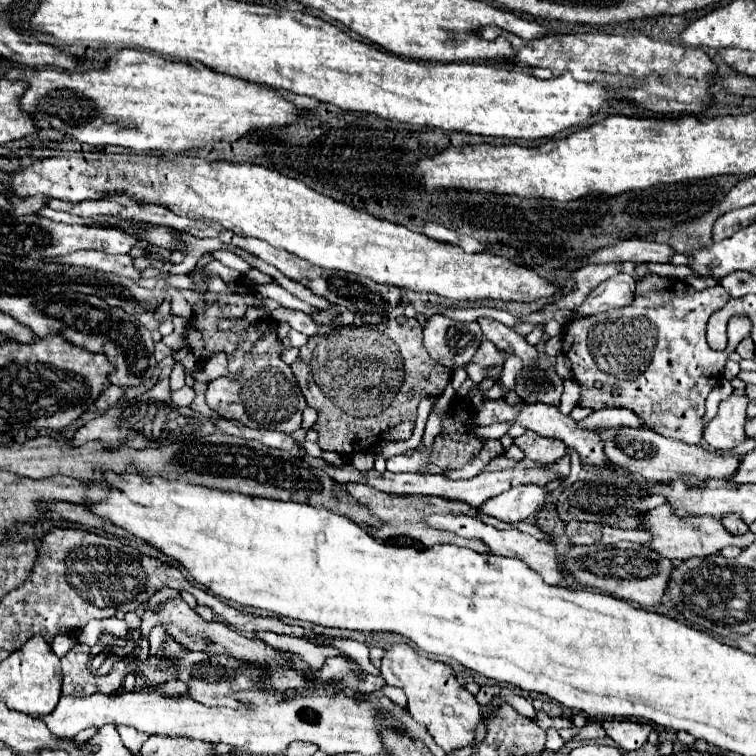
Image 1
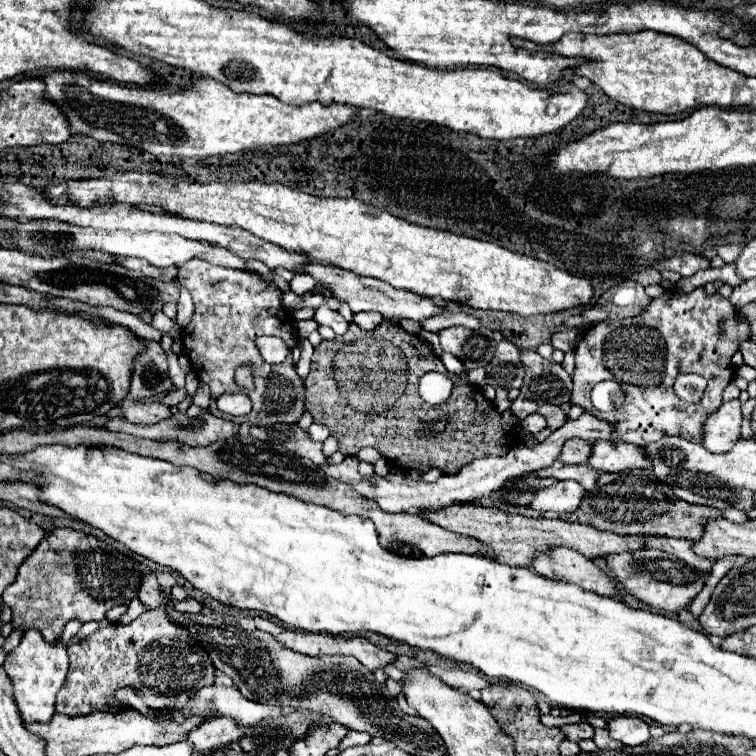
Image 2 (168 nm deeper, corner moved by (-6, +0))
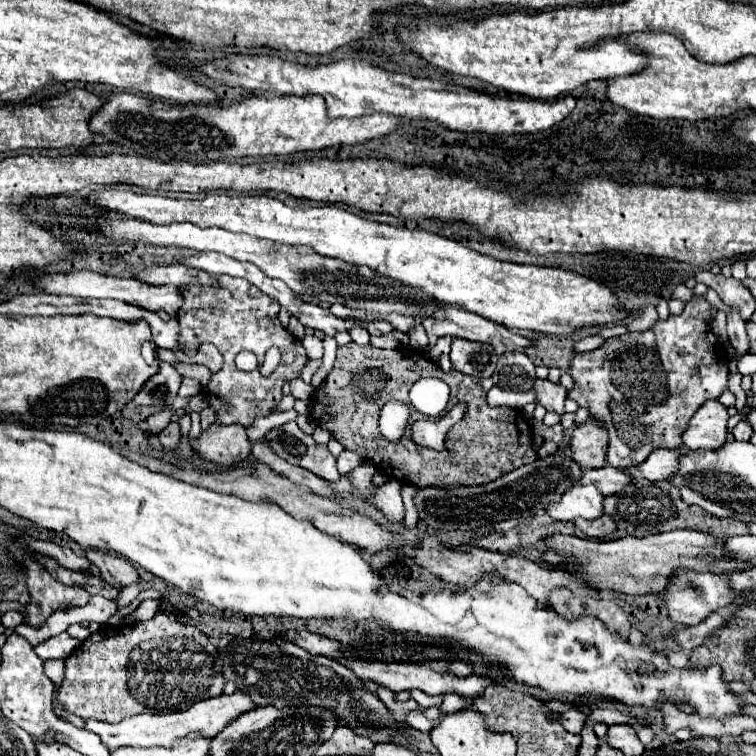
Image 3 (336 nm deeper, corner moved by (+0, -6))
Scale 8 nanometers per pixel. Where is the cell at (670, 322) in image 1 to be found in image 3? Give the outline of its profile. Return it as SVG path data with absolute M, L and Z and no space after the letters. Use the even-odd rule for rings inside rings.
M694 295L680 315L670 315L664 321L658 319L656 325L644 333L626 333L606 339L602 347L582 353L584 363L578 363L578 355L574 355L570 361L574 387L568 391L568 397L580 407L586 407L590 415L608 431L608 463L612 467L624 469L630 465L640 465L654 449L660 447L682 449L682 433L696 409L708 399L718 399L728 389L728 359L724 345L710 329L710 315L710 303L704 297Z

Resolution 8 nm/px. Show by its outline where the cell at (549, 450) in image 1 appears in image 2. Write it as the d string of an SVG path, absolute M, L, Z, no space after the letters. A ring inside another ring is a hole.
M570 439L566 441L558 461L562 463L588 463L588 457L592 455L592 441L584 439Z

